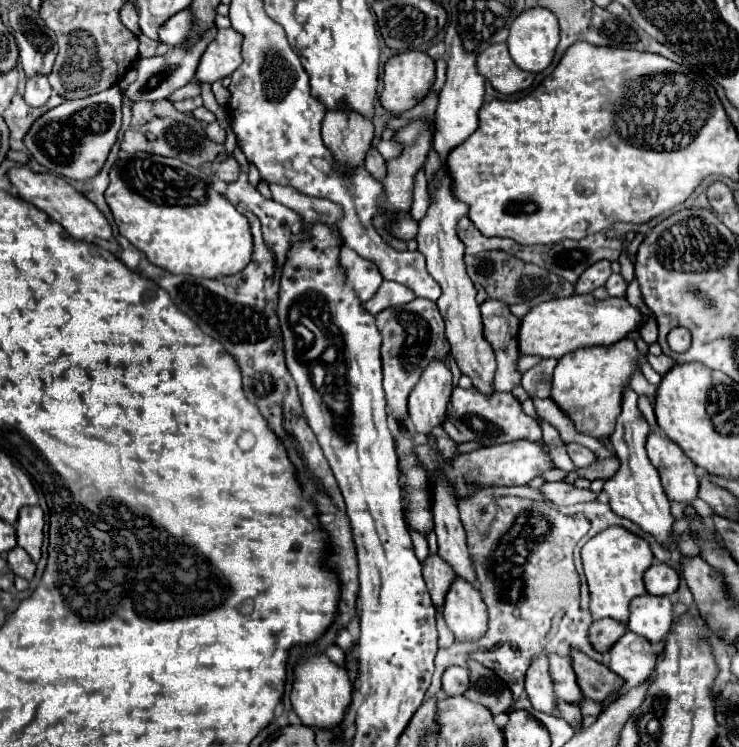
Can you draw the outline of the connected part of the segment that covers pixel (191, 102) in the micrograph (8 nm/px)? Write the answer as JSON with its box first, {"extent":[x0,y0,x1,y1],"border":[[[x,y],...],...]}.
{"extent":[172,96,202,112],"border":[[[196,96],[196,98],[180,100],[180,102],[172,102],[172,106],[174,106],[178,112],[192,112],[192,110],[196,110],[196,108],[202,106],[202,98]]]}

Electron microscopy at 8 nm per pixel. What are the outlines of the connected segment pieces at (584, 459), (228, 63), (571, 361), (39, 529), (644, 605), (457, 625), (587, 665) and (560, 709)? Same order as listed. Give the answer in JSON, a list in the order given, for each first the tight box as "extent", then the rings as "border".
[{"extent":[566,442,596,468],"border":[[[570,442],[570,444],[566,444],[566,446],[568,446],[568,456],[572,458],[572,462],[574,462],[576,468],[590,466],[590,464],[596,460],[594,454],[592,454],[588,448],[584,448],[584,446],[576,444],[576,442]]]},{"extent":[196,28,242,82],"border":[[[218,28],[214,40],[206,46],[206,52],[200,58],[196,80],[198,82],[216,82],[230,76],[242,64],[242,40],[232,28]]]},{"extent":[552,338,640,440],"border":[[[628,338],[612,346],[580,348],[558,360],[552,380],[552,400],[574,422],[576,432],[598,440],[612,436],[616,416],[620,414],[620,394],[630,382],[630,374],[640,368],[638,356],[634,340]]]},{"extent":[16,506,44,562],"border":[[[26,506],[20,510],[20,518],[16,522],[18,546],[24,548],[34,562],[38,562],[42,556],[44,524],[44,512],[40,506]]]},{"extent":[628,596,674,646],"border":[[[636,596],[636,600],[630,604],[628,628],[648,638],[656,646],[670,632],[672,616],[674,612],[670,596]]]},{"extent":[444,576,488,640],"border":[[[456,576],[444,598],[444,620],[458,640],[476,640],[486,632],[488,612],[480,592]]]},{"extent":[572,648,624,702],"border":[[[572,648],[572,666],[582,696],[588,700],[602,702],[608,694],[616,692],[624,684],[624,680],[616,676],[606,664],[594,662],[590,656],[586,656],[576,648]]]},{"extent":[556,700,582,730],"border":[[[556,700],[556,714],[566,718],[574,726],[574,730],[580,730],[582,716],[580,716],[580,708],[576,704],[568,704],[568,702],[562,702],[562,700]]]}]

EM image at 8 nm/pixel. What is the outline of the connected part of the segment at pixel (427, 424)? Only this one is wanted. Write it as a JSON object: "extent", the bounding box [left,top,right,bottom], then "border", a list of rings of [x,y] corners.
{"extent":[408,360,452,436],"border":[[[432,360],[430,366],[422,372],[420,382],[416,384],[416,388],[412,390],[412,394],[408,398],[408,422],[416,428],[416,432],[430,436],[436,426],[442,426],[450,396],[452,396],[452,374],[444,362]]]}

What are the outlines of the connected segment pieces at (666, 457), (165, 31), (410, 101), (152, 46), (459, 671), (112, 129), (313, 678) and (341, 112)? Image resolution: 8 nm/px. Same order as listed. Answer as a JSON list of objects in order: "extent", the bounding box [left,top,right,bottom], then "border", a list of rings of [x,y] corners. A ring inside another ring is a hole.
[{"extent":[646,430,698,502],"border":[[[654,430],[646,442],[648,458],[662,478],[664,492],[670,500],[690,502],[698,494],[698,476],[692,460],[684,456],[678,444],[668,440],[660,430]]]},{"extent":[158,10,192,46],"border":[[[182,10],[160,26],[158,38],[160,38],[162,44],[176,46],[176,44],[186,40],[186,36],[190,32],[190,26],[192,26],[192,16],[188,16],[188,10]]]},{"extent":[380,52,434,114],"border":[[[400,52],[384,64],[384,90],[380,104],[392,114],[416,106],[434,82],[434,60],[426,52]]]},{"extent":[138,34,159,58],"border":[[[143,34],[140,35],[138,37],[138,39],[140,42],[140,44],[139,44],[139,55],[142,58],[155,56],[156,49],[157,49],[159,43],[148,38],[147,36],[145,36]]]},{"extent":[442,666,468,696],"border":[[[448,666],[442,674],[442,690],[446,696],[458,696],[464,694],[468,688],[468,668],[464,666]]]},{"extent":[24,86,122,180],"border":[[[112,86],[108,92],[98,92],[96,96],[88,96],[84,100],[62,102],[34,120],[28,134],[24,136],[24,144],[32,158],[46,170],[70,180],[88,180],[100,172],[112,144],[116,142],[122,122],[120,106],[120,86]]]},{"extent":[290,654,352,730],"border":[[[314,654],[314,656],[302,656],[294,664],[294,682],[292,682],[292,694],[290,702],[302,724],[306,726],[320,726],[334,730],[342,720],[344,714],[352,702],[352,680],[348,672],[344,672],[342,666],[334,664],[326,654]]]},{"extent":[322,104,374,166],"border":[[[344,104],[336,110],[326,110],[322,120],[322,140],[340,164],[362,166],[372,136],[374,126],[370,118],[344,108]]]}]

